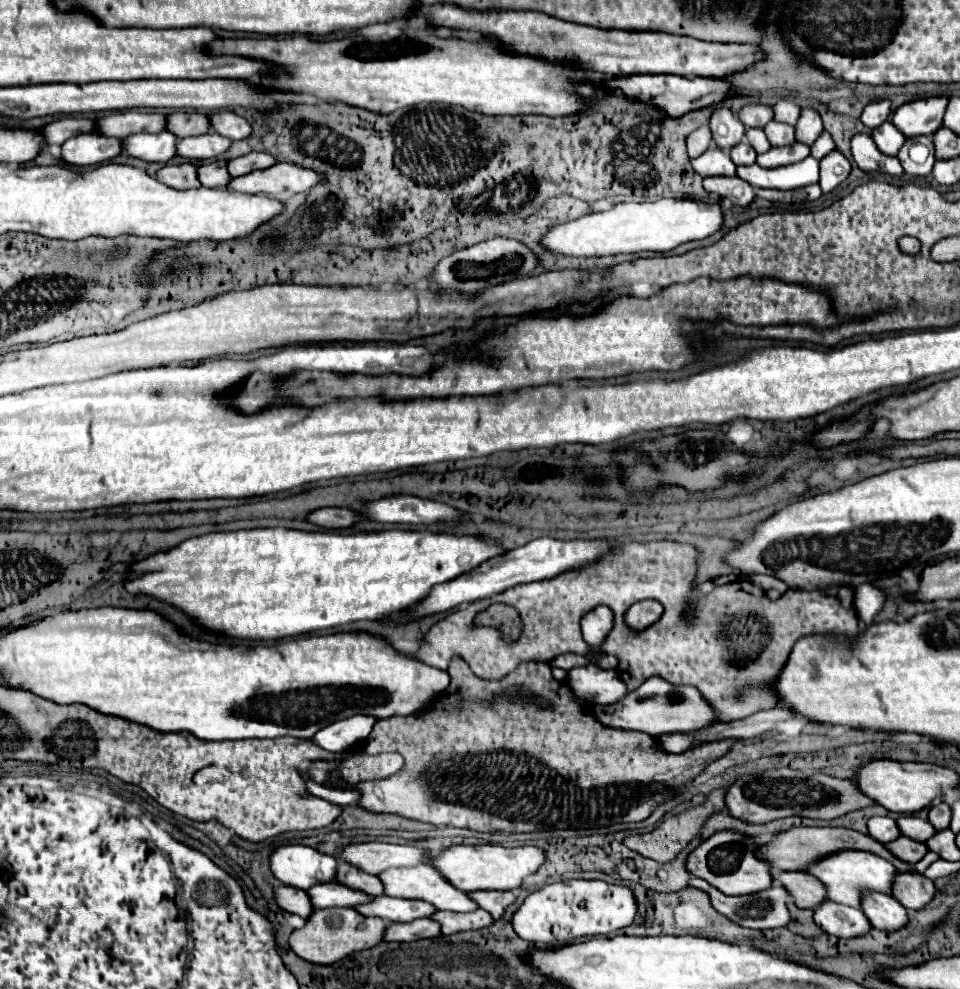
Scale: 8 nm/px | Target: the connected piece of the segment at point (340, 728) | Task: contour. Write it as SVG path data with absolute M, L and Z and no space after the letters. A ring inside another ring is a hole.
M351 716L349 720L339 720L337 724L319 730L313 740L329 752L345 752L363 742L373 730L373 724L373 716Z

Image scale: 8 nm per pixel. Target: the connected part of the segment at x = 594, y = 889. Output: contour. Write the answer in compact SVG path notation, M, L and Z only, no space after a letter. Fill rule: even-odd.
M567 880L547 884L527 896L523 906L513 914L515 932L535 944L565 946L581 936L611 934L633 924L637 916L637 900L629 886L607 884L603 880Z

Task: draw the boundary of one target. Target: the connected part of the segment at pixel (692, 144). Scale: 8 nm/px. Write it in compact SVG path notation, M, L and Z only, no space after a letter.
M709 126L697 128L697 130L691 132L689 138L687 138L687 152L689 152L689 156L691 156L691 158L701 156L701 154L711 146L711 142L713 142L713 138L711 138Z

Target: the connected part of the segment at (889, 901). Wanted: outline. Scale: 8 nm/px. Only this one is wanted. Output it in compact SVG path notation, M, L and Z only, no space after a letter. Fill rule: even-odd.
M865 892L863 912L873 924L873 928L883 932L897 932L909 922L907 908L903 908L895 898L881 896L877 892Z

